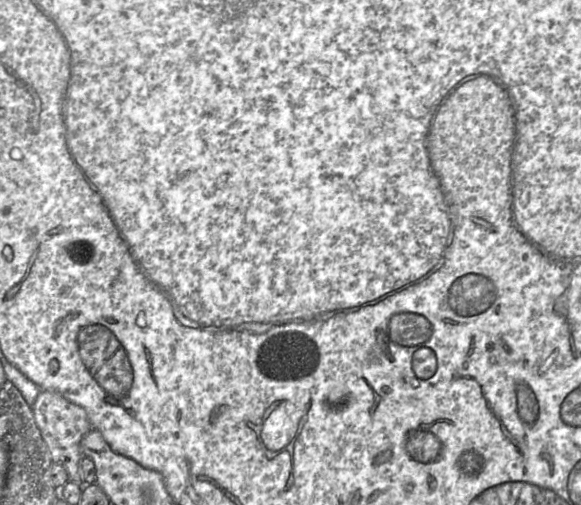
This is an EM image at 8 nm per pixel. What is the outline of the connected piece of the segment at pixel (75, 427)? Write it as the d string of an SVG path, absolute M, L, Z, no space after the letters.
M48 390L40 391L31 410L41 436L50 451L52 462L59 463L65 468L69 481L83 487L80 467L83 454L80 443L82 438L92 429L85 410L60 394Z

